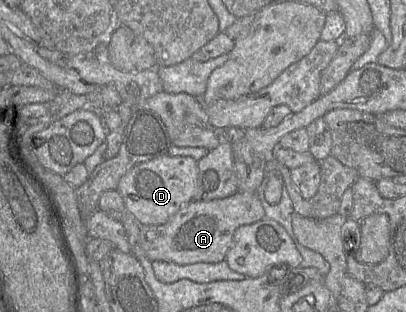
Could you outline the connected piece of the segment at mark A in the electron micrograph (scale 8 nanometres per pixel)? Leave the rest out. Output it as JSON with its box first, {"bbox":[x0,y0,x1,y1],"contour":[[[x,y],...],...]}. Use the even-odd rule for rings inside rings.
{"bbox":[140,191,265,265],"contour":[[[237,191],[223,199],[193,200],[182,207],[163,225],[140,225],[140,246],[150,261],[167,261],[180,265],[199,262],[217,263],[225,260],[232,244],[233,234],[238,227],[258,222],[264,218],[265,211],[257,193]]]}

